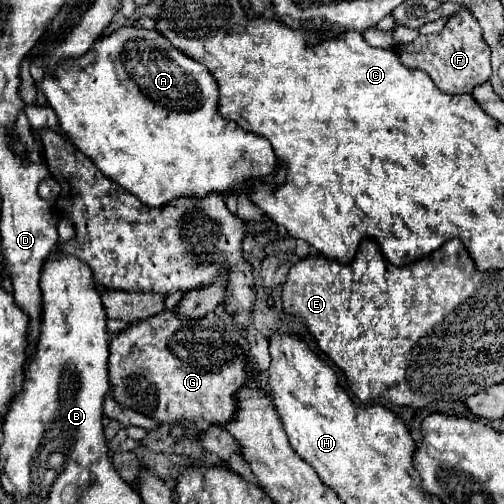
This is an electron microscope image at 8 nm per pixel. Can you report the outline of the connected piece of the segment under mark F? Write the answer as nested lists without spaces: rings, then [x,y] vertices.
[[[466,8],[450,16],[438,34],[418,36],[414,42],[396,48],[396,54],[404,66],[424,70],[446,94],[470,94],[472,88],[486,82],[492,72],[490,48],[482,38],[476,18]]]

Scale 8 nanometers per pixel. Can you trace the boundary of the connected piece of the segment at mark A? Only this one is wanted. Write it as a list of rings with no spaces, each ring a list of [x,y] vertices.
[[[122,26],[120,30],[112,32],[110,36],[100,38],[82,58],[78,58],[74,62],[66,60],[66,62],[58,64],[56,78],[44,76],[44,80],[40,82],[40,88],[46,94],[48,104],[54,108],[58,122],[60,122],[60,128],[72,138],[72,144],[80,152],[84,152],[104,176],[108,176],[116,184],[124,186],[128,192],[132,192],[148,208],[162,208],[164,204],[170,204],[176,198],[204,198],[210,192],[220,194],[220,196],[232,194],[236,190],[246,192],[250,188],[252,180],[264,180],[266,176],[270,176],[278,168],[276,154],[274,154],[274,150],[266,138],[252,134],[252,132],[246,132],[236,122],[220,116],[220,112],[218,112],[218,84],[216,84],[214,76],[204,68],[204,64],[192,60],[190,56],[186,56],[184,52],[174,48],[162,34],[158,34],[154,30],[136,28],[136,26]]]

